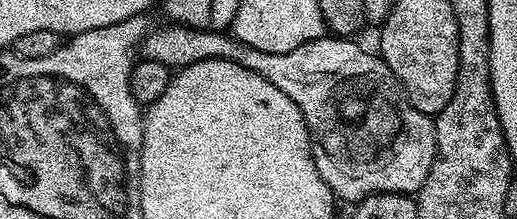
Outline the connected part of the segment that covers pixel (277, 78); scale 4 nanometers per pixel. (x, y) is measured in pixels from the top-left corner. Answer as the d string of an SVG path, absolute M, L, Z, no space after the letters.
M168 22L165 25L165 28L153 27L148 35L144 37L142 45L143 59L162 62L169 70L179 70L203 60L235 60L238 66L246 66L246 70L254 70L254 74L266 78L266 82L278 86L278 90L282 90L282 94L286 94L286 98L290 98L290 102L294 102L298 106L298 110L302 110L302 118L308 127L308 137L312 143L312 157L318 166L318 174L322 174L326 186L330 186L330 190L337 201L359 202L366 196L374 195L375 192L416 194L419 193L420 188L426 182L426 178L432 169L432 164L436 161L436 125L433 117L422 114L408 101L407 96L404 94L404 89L400 87L400 82L390 70L390 66L386 66L386 62L380 59L375 51L367 52L362 45L355 44L357 42L355 39L325 34L319 36L316 40L311 40L294 50L290 50L286 54L270 54L266 50L254 50L254 46L246 46L240 43L235 36L224 30L208 32L204 28L190 28L186 24L175 22Z

